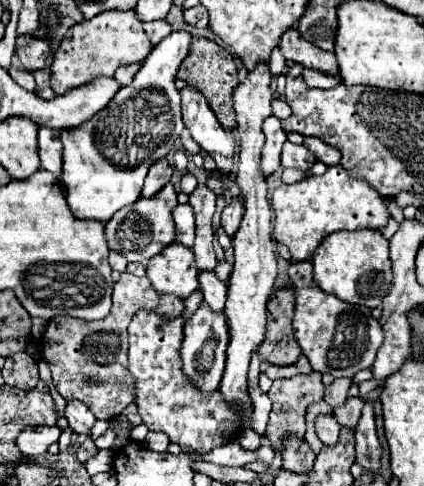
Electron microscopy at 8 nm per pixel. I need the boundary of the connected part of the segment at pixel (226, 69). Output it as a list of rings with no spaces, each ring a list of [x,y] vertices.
[[[195,38],[187,58],[179,66],[177,78],[185,80],[187,84],[195,86],[197,90],[201,90],[205,94],[211,110],[215,112],[217,120],[221,122],[221,126],[225,130],[231,130],[231,128],[237,126],[235,114],[233,114],[233,92],[235,92],[235,88],[239,84],[239,80],[237,80],[237,66],[233,62],[233,56],[225,48],[221,48],[219,44],[215,44],[209,38]]]

